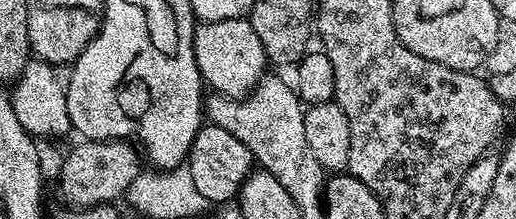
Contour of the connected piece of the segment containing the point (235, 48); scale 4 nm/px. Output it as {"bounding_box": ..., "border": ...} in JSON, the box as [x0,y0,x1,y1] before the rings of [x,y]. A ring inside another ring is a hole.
{"bounding_box":[194,17,268,99],"border":[[[246,17],[201,22],[194,30],[194,58],[196,67],[202,72],[203,82],[211,90],[235,99],[247,97],[268,69],[264,46]]]}

